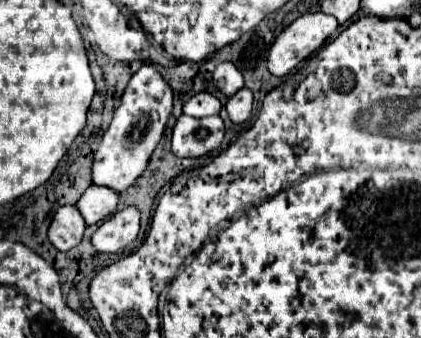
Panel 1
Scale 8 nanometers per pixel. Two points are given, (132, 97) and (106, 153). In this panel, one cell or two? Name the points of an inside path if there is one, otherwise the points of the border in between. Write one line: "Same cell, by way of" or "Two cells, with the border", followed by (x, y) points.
Same cell, by way of (122, 115)

